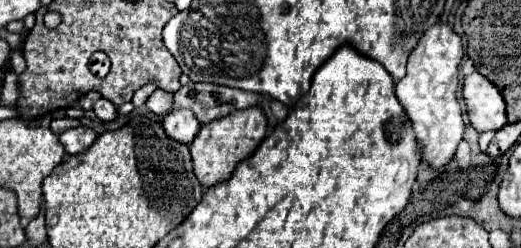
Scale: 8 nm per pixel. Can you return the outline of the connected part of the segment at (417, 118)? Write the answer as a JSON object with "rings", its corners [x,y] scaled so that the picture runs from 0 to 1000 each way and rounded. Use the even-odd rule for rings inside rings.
{"rings":[[[839,93],[831,117],[808,149],[800,198],[785,222],[781,246],[781,302],[762,335],[758,383],[770,407],[797,552],[800,593],[808,609],[808,649],[816,649],[827,681],[854,673],[869,625],[877,585],[889,569],[893,504],[885,480],[885,431],[873,391],[877,367],[877,270],[889,238],[889,181],[885,149],[866,117],[866,101]]]}

